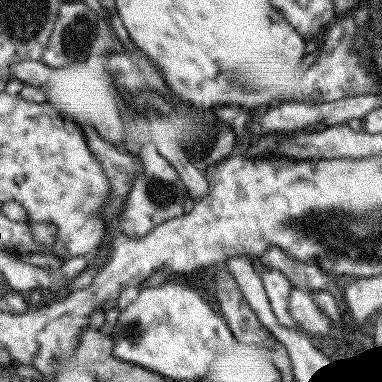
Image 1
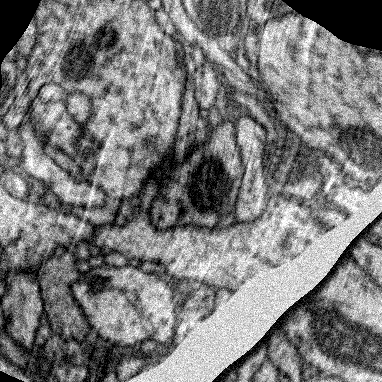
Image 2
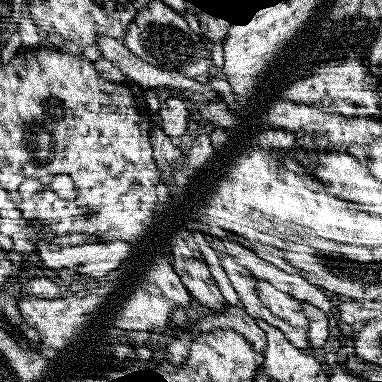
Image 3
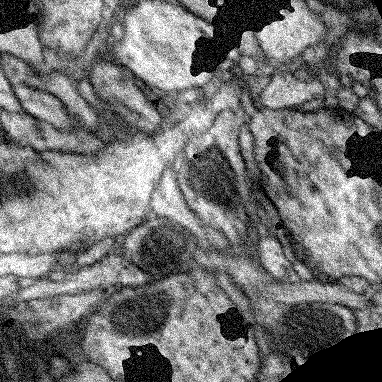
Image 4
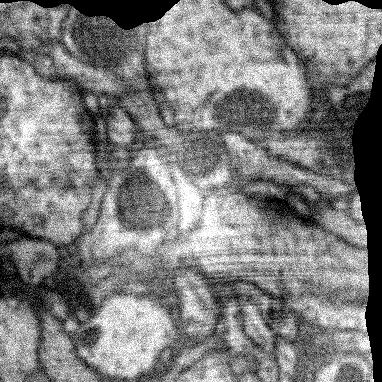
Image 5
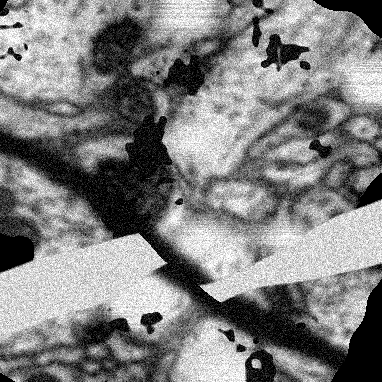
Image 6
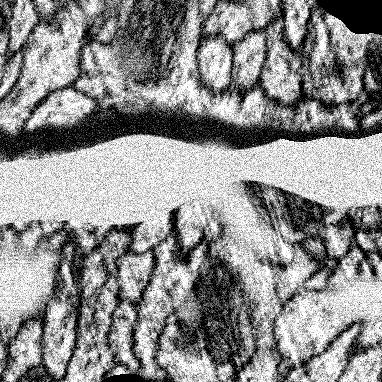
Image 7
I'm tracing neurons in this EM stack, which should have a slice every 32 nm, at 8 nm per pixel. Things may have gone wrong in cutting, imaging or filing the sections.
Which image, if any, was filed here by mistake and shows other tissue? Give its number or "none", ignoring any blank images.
7

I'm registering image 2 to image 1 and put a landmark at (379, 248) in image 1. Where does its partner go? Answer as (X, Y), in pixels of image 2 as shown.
(350, 354)

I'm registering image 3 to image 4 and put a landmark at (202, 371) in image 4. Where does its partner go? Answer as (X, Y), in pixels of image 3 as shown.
(276, 28)

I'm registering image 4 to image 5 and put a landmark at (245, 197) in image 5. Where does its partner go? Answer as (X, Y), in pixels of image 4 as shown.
(107, 234)

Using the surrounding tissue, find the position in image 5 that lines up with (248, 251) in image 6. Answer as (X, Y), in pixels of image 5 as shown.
(162, 337)

